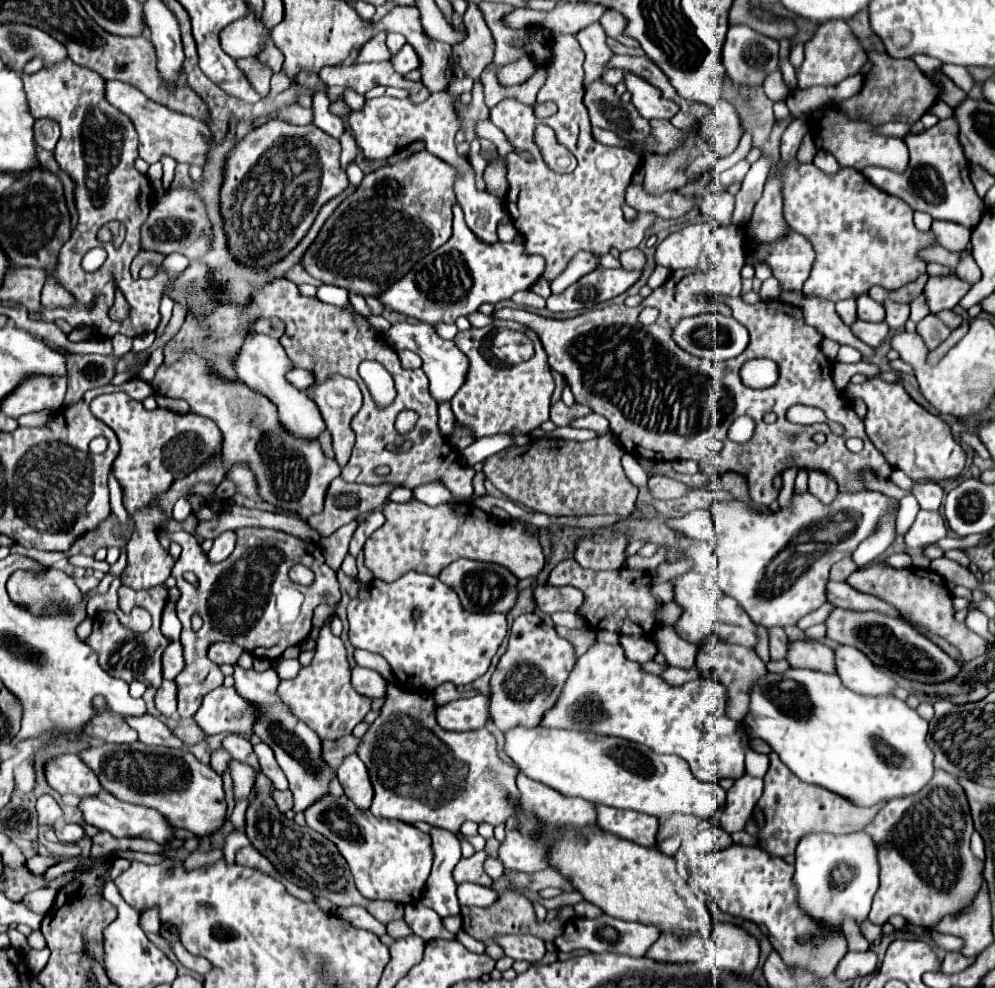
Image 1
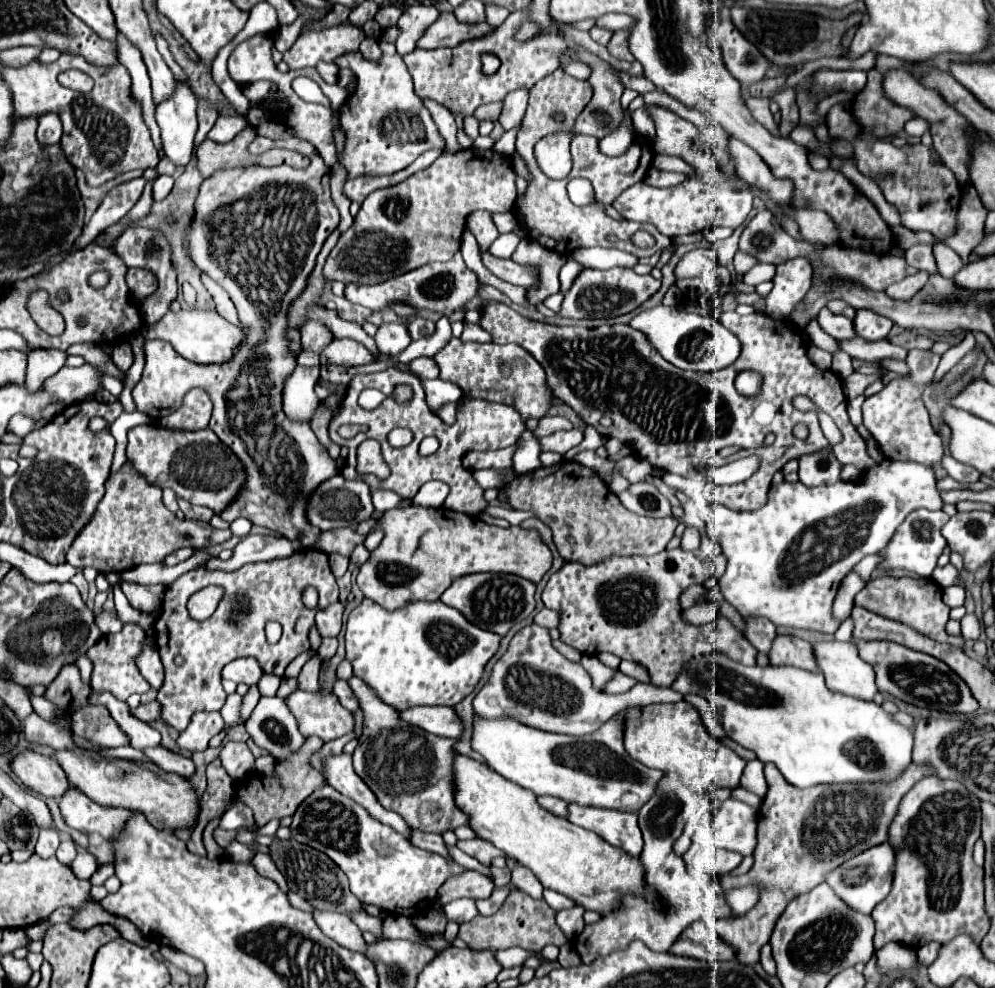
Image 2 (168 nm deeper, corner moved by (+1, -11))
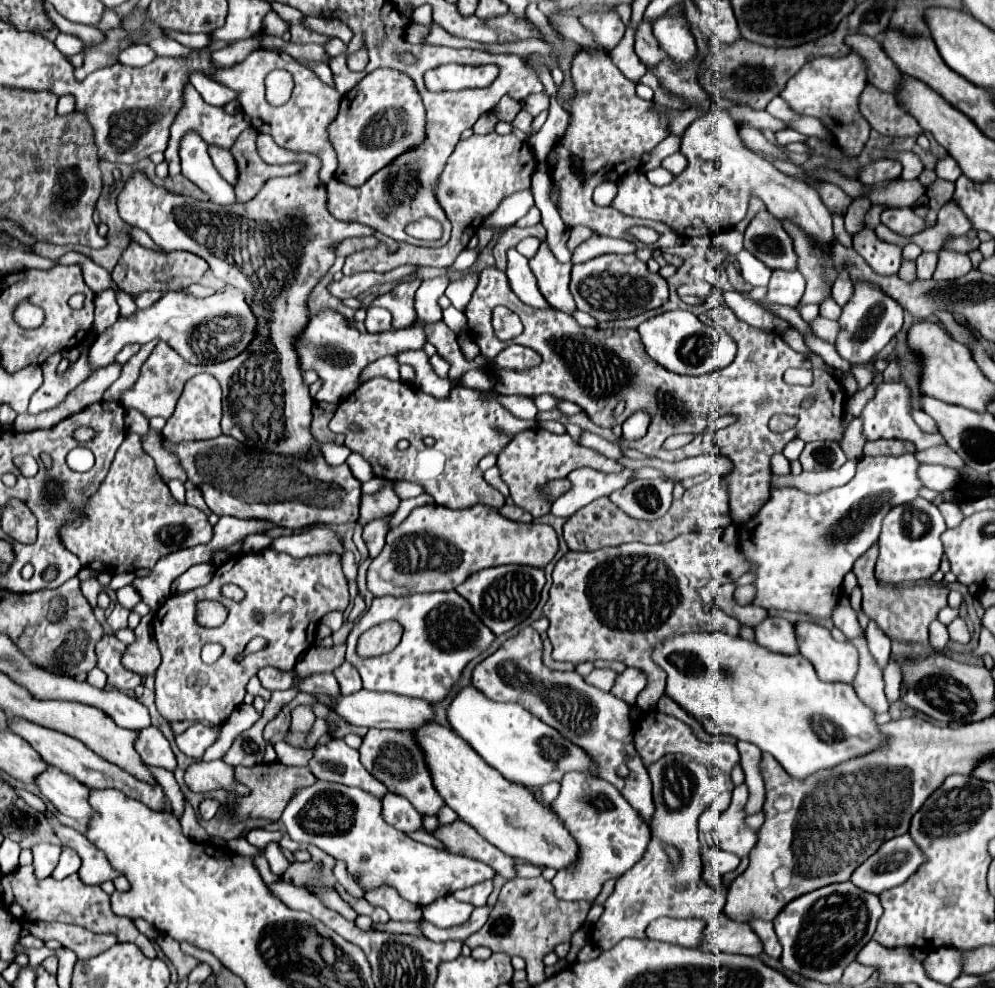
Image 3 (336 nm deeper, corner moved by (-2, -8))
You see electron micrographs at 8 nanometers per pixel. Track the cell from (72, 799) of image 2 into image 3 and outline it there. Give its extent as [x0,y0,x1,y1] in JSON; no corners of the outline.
[35,766,93,820]

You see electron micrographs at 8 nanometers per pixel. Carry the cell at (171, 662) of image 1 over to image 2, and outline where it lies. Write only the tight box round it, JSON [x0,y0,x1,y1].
[138,641,164,687]

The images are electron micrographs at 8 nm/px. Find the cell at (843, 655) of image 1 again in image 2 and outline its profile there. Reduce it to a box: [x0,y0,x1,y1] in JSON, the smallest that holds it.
[814,643,878,701]

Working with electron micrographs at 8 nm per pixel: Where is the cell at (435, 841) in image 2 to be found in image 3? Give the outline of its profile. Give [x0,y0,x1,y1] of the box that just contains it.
[381,792,421,832]

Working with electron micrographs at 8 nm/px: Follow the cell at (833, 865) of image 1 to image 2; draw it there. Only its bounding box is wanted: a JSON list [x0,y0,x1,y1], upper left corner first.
[826,843,894,915]

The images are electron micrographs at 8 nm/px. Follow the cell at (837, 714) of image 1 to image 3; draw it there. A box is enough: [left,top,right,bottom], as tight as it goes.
[653,632,885,778]

